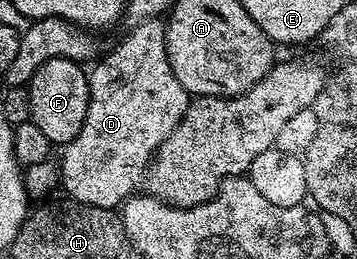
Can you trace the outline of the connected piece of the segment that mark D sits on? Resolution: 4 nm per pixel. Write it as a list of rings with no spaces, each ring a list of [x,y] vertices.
[[[159,18],[134,25],[130,29],[131,33],[107,57],[104,55],[94,65],[95,69],[90,69],[87,78],[89,110],[85,114],[85,126],[81,126],[81,134],[77,134],[77,138],[70,140],[62,149],[63,161],[59,160],[57,164],[61,188],[67,191],[64,193],[70,199],[89,206],[118,209],[138,189],[135,187],[144,183],[155,151],[181,122],[189,97],[185,86],[177,82],[173,66],[169,66],[169,54],[165,50],[166,29],[166,23]]]

